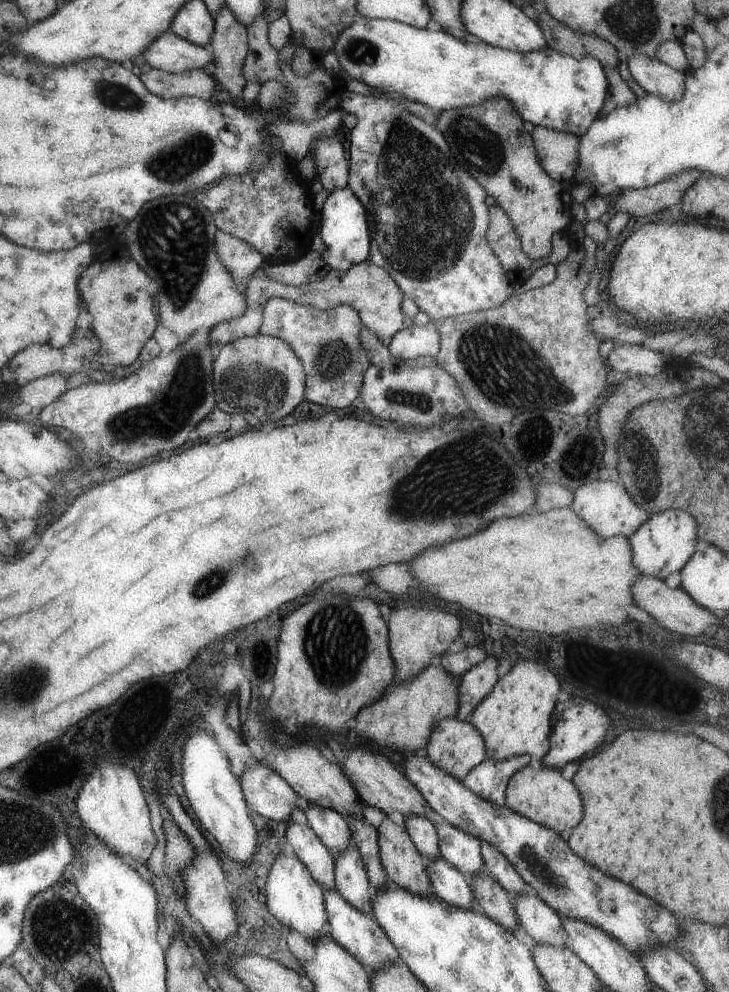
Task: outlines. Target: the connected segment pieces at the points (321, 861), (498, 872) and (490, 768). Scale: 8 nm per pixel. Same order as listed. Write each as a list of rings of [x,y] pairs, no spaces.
[[[289,820],[289,826],[285,832],[286,841],[293,848],[295,857],[297,857],[309,871],[309,874],[315,879],[315,882],[322,888],[323,891],[335,890],[334,881],[334,858],[330,850],[319,840],[319,837],[310,829],[310,826],[293,823]]]
[[[480,842],[480,855],[485,874],[496,880],[507,892],[517,896],[530,891],[513,865],[489,843]]]
[[[528,754],[513,755],[500,761],[485,758],[469,771],[460,783],[483,801],[503,807],[509,777],[528,762]]]

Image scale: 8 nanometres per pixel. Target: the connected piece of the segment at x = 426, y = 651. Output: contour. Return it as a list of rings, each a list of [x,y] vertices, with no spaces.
[[[412,607],[397,608],[387,618],[388,647],[394,664],[392,685],[411,682],[429,663],[436,661],[447,651],[460,631],[460,622],[455,614],[439,610],[419,610]]]

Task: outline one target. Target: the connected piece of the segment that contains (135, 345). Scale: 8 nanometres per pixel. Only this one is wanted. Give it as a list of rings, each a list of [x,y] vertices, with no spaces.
[[[96,255],[76,280],[78,295],[92,316],[90,328],[100,342],[93,360],[103,367],[127,366],[137,358],[143,343],[151,337],[157,326],[157,318],[151,311],[150,296],[154,295],[151,278],[127,255],[124,260],[103,260],[102,263],[97,258]]]

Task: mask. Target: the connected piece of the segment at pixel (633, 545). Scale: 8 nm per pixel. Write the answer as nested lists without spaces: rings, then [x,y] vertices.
[[[665,509],[650,515],[627,538],[631,562],[641,575],[649,575],[662,581],[691,558],[700,542],[695,536],[695,520],[687,511]]]

